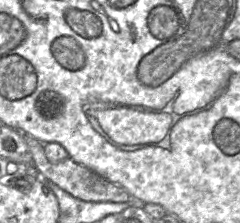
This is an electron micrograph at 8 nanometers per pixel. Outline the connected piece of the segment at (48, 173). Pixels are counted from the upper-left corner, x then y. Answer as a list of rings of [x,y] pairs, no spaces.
[[[24,135],[27,146],[32,154],[32,165],[42,179],[54,183],[73,197],[91,202],[128,202],[130,194],[122,187],[108,181],[87,167],[76,163],[70,157],[57,163],[50,162],[44,153],[44,144]]]

